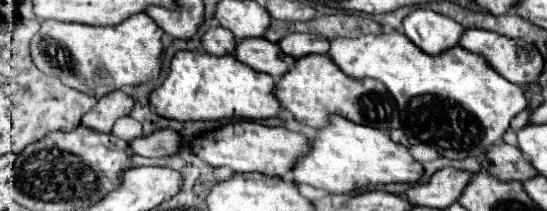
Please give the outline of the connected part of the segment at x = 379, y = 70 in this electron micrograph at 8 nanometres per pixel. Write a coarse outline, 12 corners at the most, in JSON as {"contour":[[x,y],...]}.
{"contour":[[405,34],[329,40],[351,78],[383,82],[409,142],[481,156],[527,108],[461,46]]}

